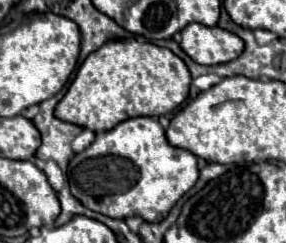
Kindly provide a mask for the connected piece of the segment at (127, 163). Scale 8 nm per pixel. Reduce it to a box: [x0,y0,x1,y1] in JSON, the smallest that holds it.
[67,117,199,223]

